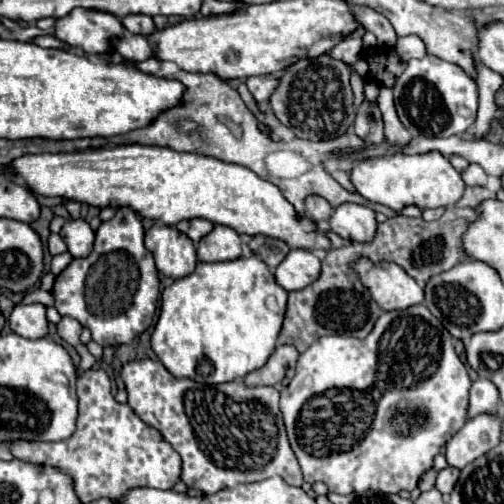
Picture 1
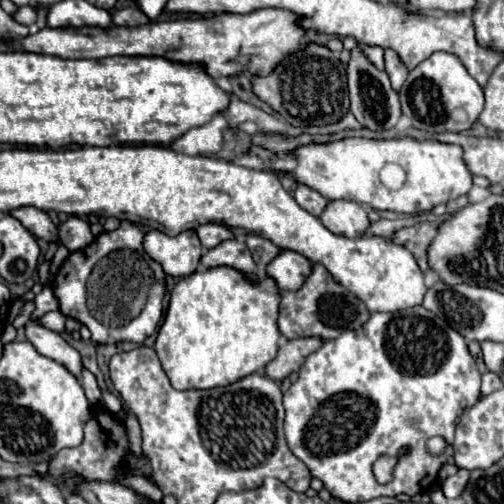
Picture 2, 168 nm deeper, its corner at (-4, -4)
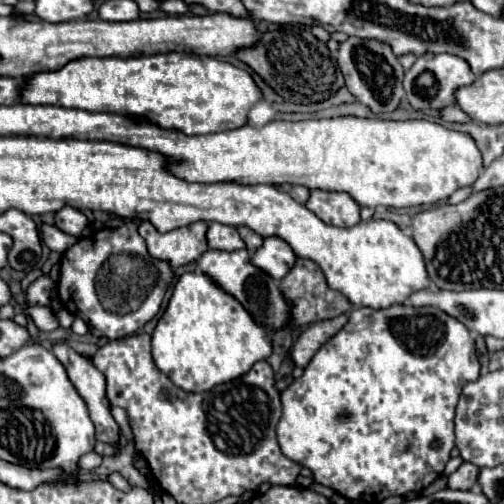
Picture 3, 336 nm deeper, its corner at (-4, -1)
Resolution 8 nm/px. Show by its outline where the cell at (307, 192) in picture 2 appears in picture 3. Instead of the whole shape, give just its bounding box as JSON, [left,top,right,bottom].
[281,185,309,203]

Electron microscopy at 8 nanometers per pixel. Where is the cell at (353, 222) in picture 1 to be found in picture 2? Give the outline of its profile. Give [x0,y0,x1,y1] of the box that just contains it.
[321,200,371,238]

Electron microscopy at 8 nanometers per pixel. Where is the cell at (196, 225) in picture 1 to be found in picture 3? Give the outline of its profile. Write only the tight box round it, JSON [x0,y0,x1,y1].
[207,223,245,251]

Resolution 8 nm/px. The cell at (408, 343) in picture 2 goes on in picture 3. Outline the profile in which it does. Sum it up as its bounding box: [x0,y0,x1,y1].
[277,305,479,503]

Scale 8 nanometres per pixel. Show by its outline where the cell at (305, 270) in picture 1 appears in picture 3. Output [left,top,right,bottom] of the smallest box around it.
[251,237,295,281]

